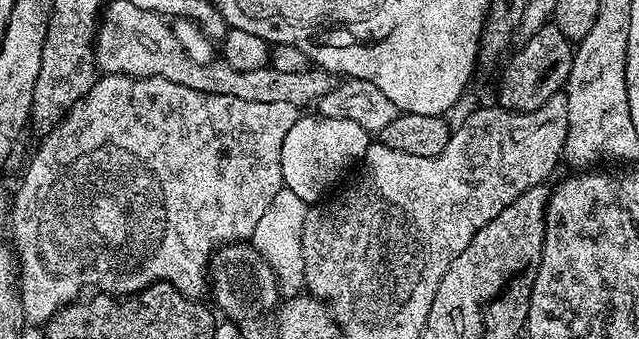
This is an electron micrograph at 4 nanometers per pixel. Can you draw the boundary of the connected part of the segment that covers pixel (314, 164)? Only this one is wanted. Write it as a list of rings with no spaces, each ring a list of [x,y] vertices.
[[[301,115],[294,122],[294,126],[290,126],[290,134],[286,134],[282,142],[280,158],[284,187],[294,190],[294,194],[298,194],[298,198],[305,202],[319,201],[331,184],[339,185],[340,175],[355,160],[356,163],[363,161],[370,143],[370,133],[362,130],[358,122],[350,122],[346,118],[311,115]]]

